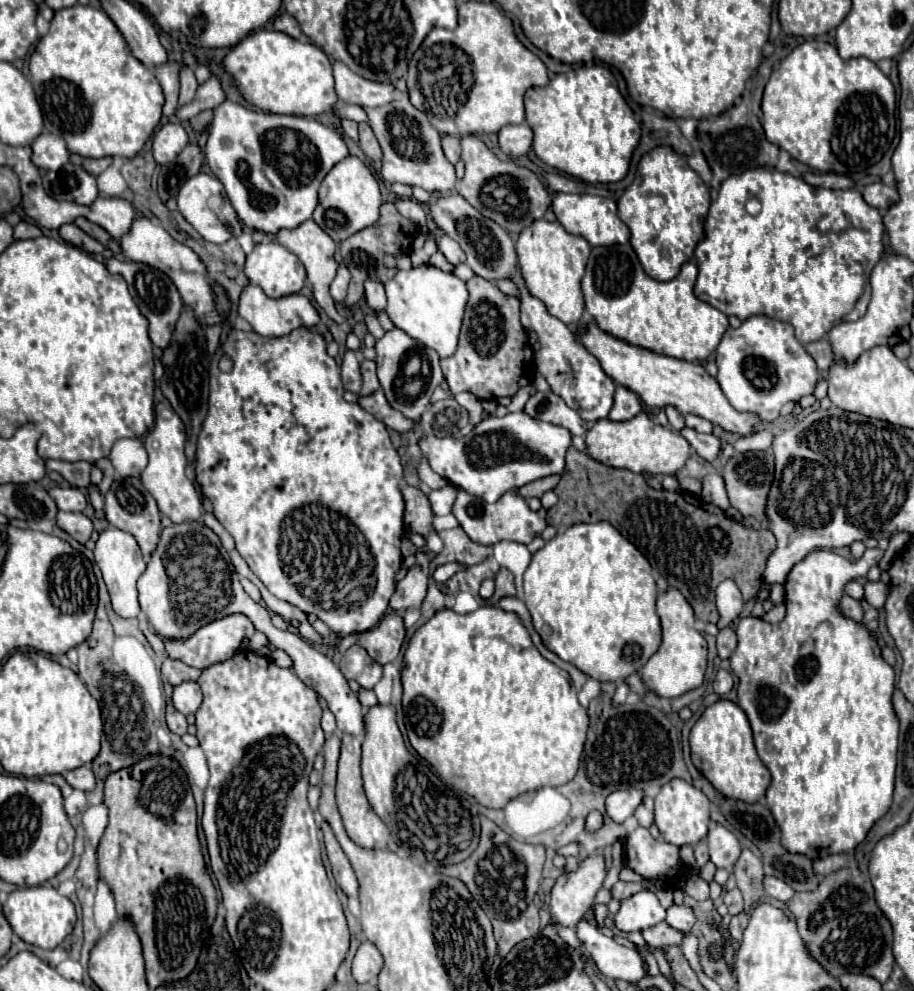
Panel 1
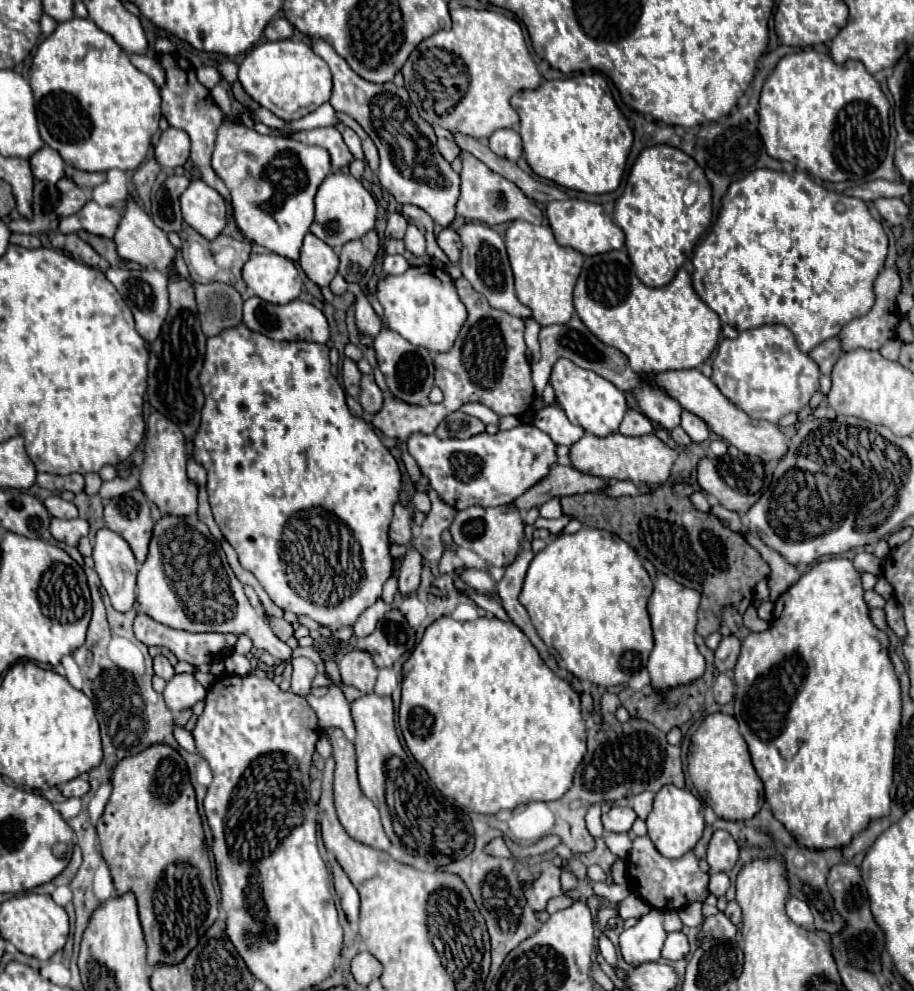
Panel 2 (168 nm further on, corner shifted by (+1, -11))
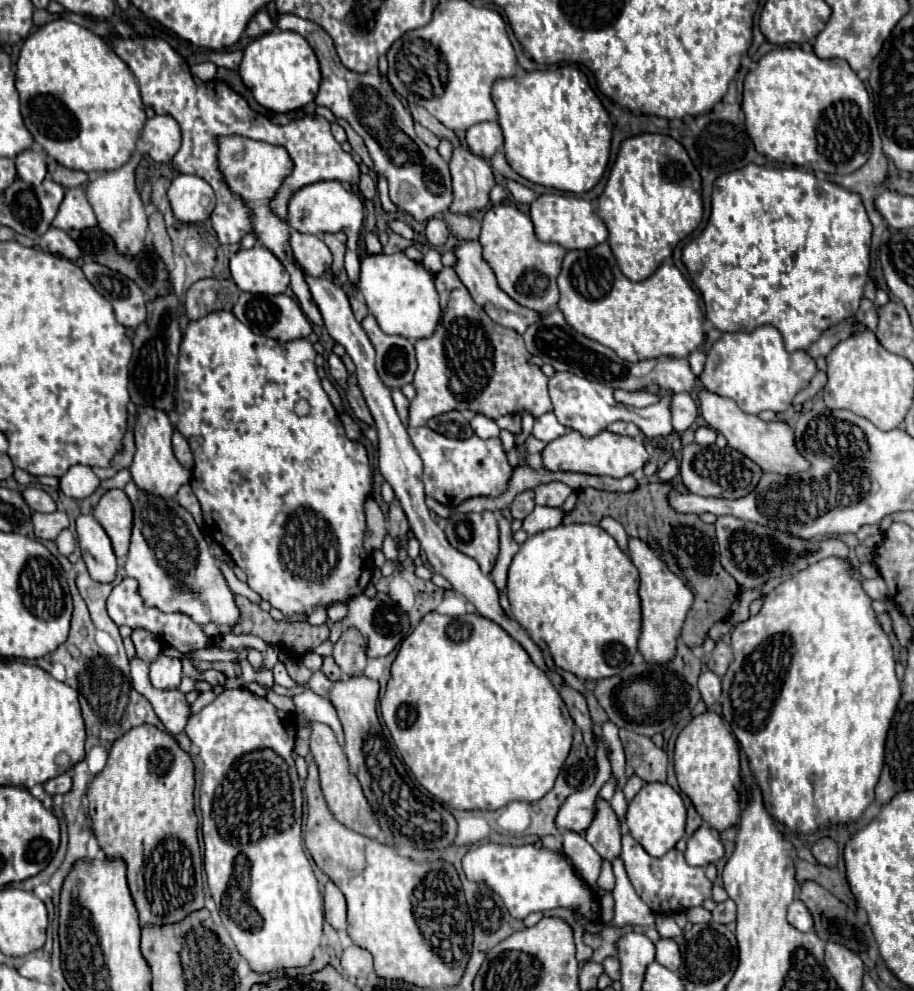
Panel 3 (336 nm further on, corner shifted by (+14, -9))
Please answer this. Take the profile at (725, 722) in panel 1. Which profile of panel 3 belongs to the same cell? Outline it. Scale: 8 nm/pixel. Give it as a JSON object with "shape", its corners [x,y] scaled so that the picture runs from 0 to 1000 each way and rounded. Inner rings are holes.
{"shape":[[[767,719],[754,728],[754,732],[743,740],[739,750],[739,780],[745,798],[758,808],[763,820],[782,839],[793,839],[806,832],[811,822],[809,810],[809,752],[802,740],[791,732],[784,719]]]}

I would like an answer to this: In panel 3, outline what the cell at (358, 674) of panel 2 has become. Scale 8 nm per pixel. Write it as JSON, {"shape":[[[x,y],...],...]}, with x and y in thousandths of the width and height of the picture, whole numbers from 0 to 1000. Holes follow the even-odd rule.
{"shape":[[[391,635],[375,637],[373,645],[364,653],[364,665],[377,683],[395,681],[399,675],[399,645]]]}

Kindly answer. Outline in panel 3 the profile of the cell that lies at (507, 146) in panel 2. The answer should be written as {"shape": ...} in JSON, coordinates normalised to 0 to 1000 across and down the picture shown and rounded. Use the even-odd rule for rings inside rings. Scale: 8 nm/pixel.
{"shape":[[[544,122],[522,124],[511,130],[511,146],[518,156],[537,160],[550,148],[550,134]]]}

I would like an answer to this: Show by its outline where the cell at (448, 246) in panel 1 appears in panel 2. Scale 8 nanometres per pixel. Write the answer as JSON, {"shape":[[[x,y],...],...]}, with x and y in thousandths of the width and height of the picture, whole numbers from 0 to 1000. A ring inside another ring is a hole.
{"shape":[[[488,229],[481,233],[481,237],[477,239],[477,245],[481,247],[481,251],[492,259],[492,263],[501,263],[501,255],[503,255],[503,237]]]}

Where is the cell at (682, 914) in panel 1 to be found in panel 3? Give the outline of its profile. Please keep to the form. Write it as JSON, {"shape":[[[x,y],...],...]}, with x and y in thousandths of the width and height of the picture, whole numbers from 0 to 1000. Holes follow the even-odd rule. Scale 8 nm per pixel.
{"shape":[[[721,948],[717,950],[717,970],[723,972],[725,976],[741,980],[745,974],[745,964],[743,964],[743,956],[736,948]]]}

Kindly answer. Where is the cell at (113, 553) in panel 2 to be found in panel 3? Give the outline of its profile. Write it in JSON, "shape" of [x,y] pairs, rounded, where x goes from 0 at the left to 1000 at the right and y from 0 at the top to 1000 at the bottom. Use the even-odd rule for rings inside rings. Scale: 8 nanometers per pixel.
{"shape":[[[86,520],[84,544],[100,584],[106,588],[124,588],[128,582],[128,562],[115,534],[100,520]]]}

